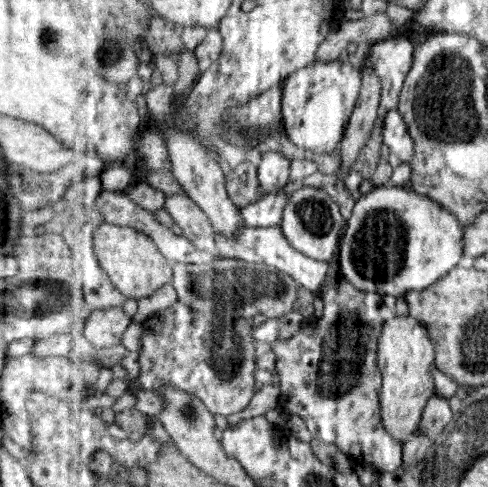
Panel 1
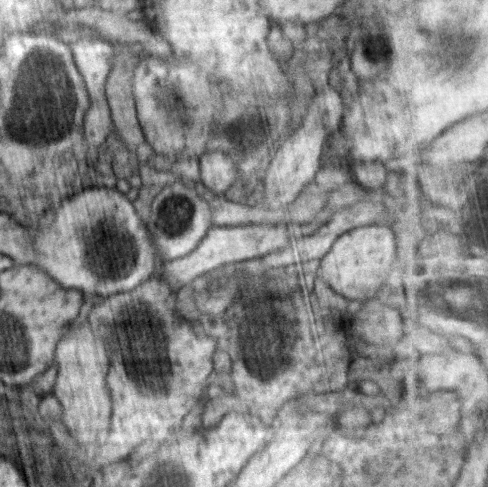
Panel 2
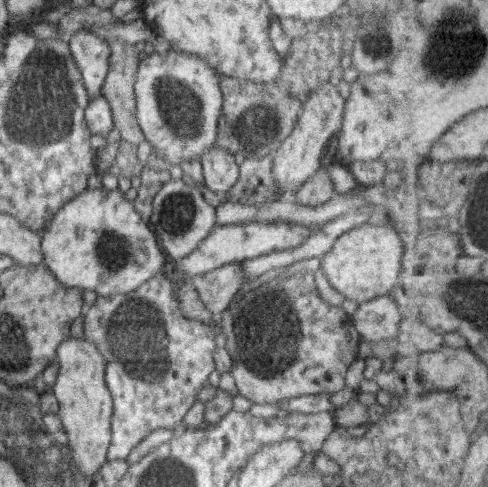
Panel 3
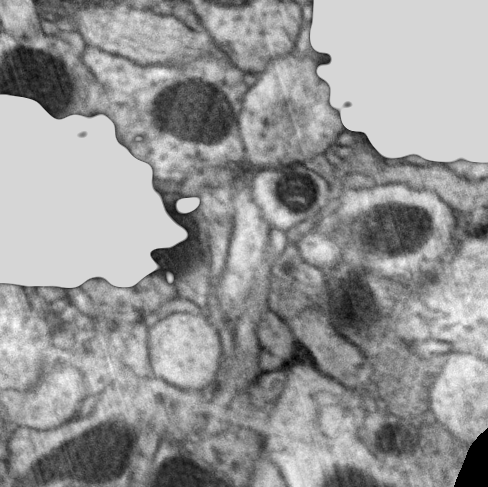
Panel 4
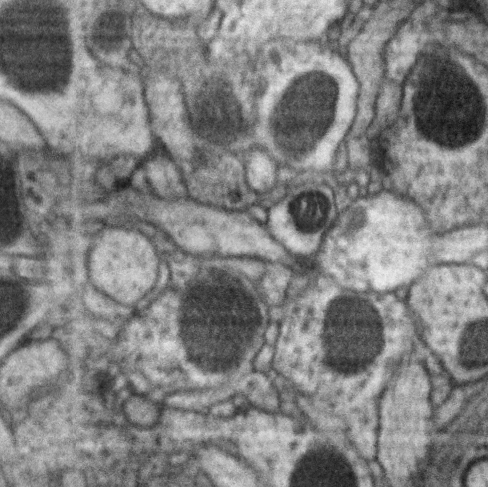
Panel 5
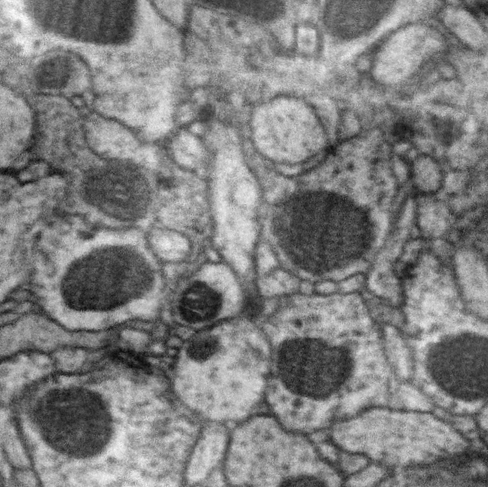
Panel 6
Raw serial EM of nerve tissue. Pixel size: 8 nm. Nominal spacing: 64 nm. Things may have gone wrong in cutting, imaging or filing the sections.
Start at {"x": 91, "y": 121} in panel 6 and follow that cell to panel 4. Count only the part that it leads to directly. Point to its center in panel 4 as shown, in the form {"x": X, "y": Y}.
{"x": 339, "y": 360}

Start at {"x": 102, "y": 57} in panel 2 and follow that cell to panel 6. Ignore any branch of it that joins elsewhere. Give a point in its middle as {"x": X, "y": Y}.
{"x": 4, "y": 384}

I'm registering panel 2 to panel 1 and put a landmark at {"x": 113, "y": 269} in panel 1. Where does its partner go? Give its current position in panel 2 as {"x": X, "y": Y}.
{"x": 374, "y": 269}

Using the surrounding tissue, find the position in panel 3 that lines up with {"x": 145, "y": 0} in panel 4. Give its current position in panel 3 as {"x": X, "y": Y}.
{"x": 49, "y": 419}

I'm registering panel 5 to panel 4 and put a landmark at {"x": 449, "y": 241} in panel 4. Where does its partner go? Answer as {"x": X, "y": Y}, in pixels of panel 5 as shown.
{"x": 315, "y": 51}

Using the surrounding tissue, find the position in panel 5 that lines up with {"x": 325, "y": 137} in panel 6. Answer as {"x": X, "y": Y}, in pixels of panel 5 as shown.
{"x": 124, "y": 304}

